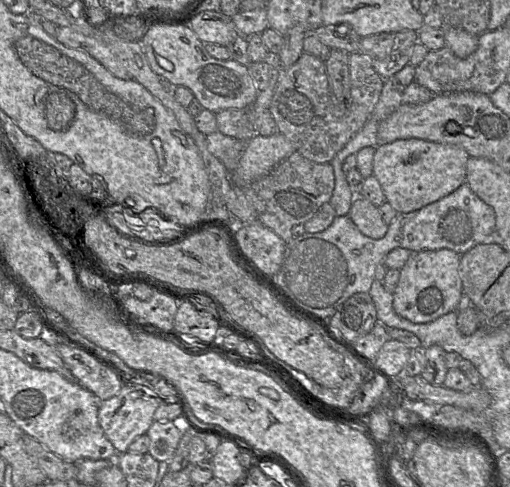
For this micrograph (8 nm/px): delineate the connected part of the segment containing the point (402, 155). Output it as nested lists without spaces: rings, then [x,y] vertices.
[[[409,138],[378,145],[373,158],[373,176],[380,183],[386,200],[398,213],[408,213],[433,203],[466,183],[468,153],[457,146]]]

